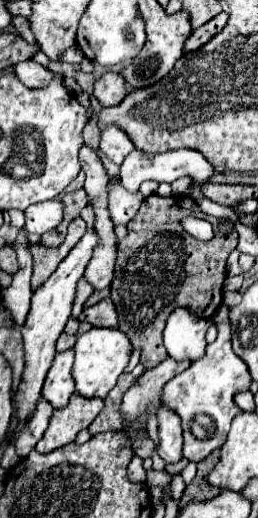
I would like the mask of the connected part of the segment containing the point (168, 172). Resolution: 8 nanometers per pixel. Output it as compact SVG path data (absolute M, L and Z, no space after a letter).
M184 148L184 150L172 150L172 152L164 152L164 154L146 154L140 150L132 150L124 162L122 162L122 184L126 190L136 192L140 188L140 184L144 180L158 180L158 182L174 182L180 176L190 176L192 178L192 192L190 198L194 202L202 202L204 200L204 184L210 182L210 178L214 176L214 168L212 164L208 164L208 160L204 160L204 156L196 150Z

